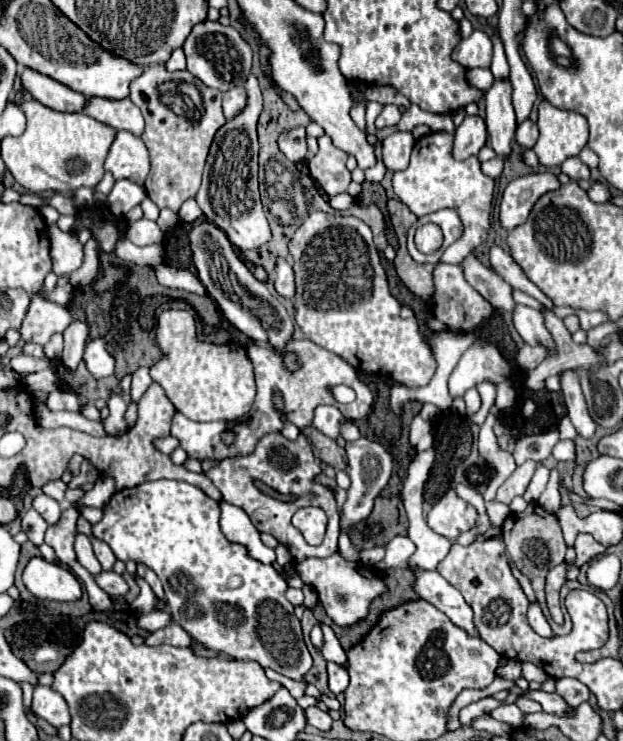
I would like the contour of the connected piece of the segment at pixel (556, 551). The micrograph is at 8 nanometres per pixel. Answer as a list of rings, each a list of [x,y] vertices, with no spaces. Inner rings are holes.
[[[529,503],[523,513],[511,513],[511,515],[505,519],[505,523],[503,523],[503,527],[501,527],[501,535],[503,535],[505,543],[507,543],[507,555],[509,555],[509,559],[515,563],[515,567],[517,567],[525,577],[529,577],[529,581],[531,581],[531,585],[533,585],[533,591],[535,591],[535,595],[537,595],[537,601],[539,601],[539,605],[541,605],[541,609],[543,609],[543,615],[547,617],[547,621],[549,621],[551,629],[555,631],[555,635],[569,634],[572,630],[572,621],[564,606],[565,596],[573,589],[582,589],[582,584],[577,580],[567,580],[562,586],[560,600],[564,615],[563,625],[558,625],[551,619],[549,609],[547,609],[547,605],[545,605],[545,591],[543,591],[547,569],[549,569],[549,567],[555,567],[555,565],[559,565],[559,563],[563,563],[565,549],[567,549],[567,547],[565,547],[565,541],[563,541],[561,527],[559,527],[559,523],[557,523],[557,517],[555,517],[553,513],[547,513],[547,511],[545,511],[543,507],[539,507],[537,503]]]

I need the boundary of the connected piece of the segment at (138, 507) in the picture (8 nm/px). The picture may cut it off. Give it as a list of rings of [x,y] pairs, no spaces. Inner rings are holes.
[[[159,479],[117,491],[103,507],[103,519],[91,527],[91,535],[105,541],[117,559],[147,563],[147,567],[157,573],[163,583],[165,599],[173,619],[195,641],[235,659],[255,661],[263,669],[271,667],[291,679],[303,679],[307,669],[311,669],[313,659],[303,641],[299,619],[295,617],[293,605],[285,599],[285,579],[273,569],[273,565],[263,565],[251,559],[243,545],[229,543],[225,539],[219,527],[219,503],[207,497],[199,487],[183,481]],[[229,579],[243,581],[243,585],[237,589],[227,589],[225,583]]]

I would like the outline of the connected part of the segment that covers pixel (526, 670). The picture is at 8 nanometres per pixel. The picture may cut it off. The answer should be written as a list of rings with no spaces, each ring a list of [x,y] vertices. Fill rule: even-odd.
[[[529,662],[522,663],[522,676],[528,681],[543,683],[548,679],[548,675],[541,669]]]

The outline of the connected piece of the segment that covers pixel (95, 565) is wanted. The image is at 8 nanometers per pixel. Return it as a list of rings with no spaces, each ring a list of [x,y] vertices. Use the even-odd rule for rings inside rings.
[[[83,533],[75,535],[75,553],[77,553],[77,559],[83,567],[87,567],[93,575],[99,575],[101,567],[99,567],[99,561],[93,553],[93,547],[91,547],[91,541],[87,535],[83,535]]]

